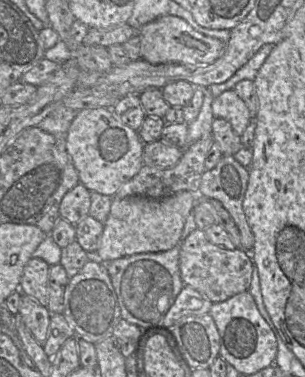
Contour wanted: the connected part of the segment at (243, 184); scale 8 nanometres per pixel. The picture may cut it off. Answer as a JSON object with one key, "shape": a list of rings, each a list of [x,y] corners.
{"shape":[[[223,155],[217,165],[202,175],[198,196],[215,199],[229,212],[241,236],[241,248],[251,251],[254,235],[243,210],[249,170],[233,156]]]}

